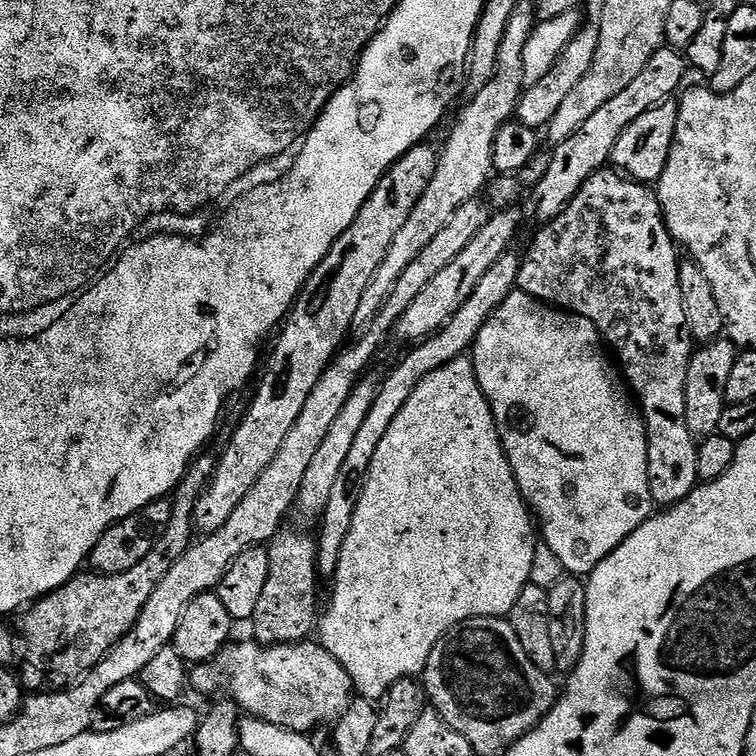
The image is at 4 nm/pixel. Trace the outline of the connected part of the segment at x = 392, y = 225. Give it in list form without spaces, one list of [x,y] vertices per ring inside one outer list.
[[[428,142],[417,144],[388,168],[357,218],[339,236],[338,242],[307,280],[304,291],[292,305],[291,312],[275,337],[272,365],[264,377],[259,377],[261,380],[256,388],[256,397],[241,418],[224,454],[219,455],[216,473],[207,491],[196,503],[193,523],[197,533],[217,532],[226,526],[226,522],[230,522],[230,516],[234,510],[238,510],[242,498],[250,494],[258,478],[262,478],[266,466],[274,462],[286,434],[290,434],[294,422],[298,422],[298,414],[302,414],[306,398],[310,398],[314,386],[318,386],[318,378],[322,378],[337,352],[345,347],[349,339],[348,331],[353,331],[354,314],[358,314],[358,305],[366,287],[385,260],[395,235],[406,226],[410,213],[416,208],[437,170],[439,153],[430,145]]]

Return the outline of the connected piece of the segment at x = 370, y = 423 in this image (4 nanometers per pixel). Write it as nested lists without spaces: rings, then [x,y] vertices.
[[[515,254],[503,256],[490,268],[486,270],[482,282],[474,289],[474,294],[466,298],[466,306],[458,310],[458,314],[446,327],[440,329],[427,340],[417,343],[396,364],[396,369],[389,374],[379,385],[380,389],[374,398],[374,406],[370,406],[370,414],[366,414],[366,422],[358,429],[358,435],[354,437],[352,449],[346,453],[346,462],[334,481],[334,487],[330,490],[330,502],[326,502],[326,510],[319,517],[320,532],[316,541],[316,570],[321,577],[335,577],[338,570],[338,560],[342,554],[342,546],[346,546],[346,534],[350,534],[350,526],[354,526],[354,510],[358,510],[358,498],[366,490],[366,478],[370,474],[370,462],[374,462],[374,453],[386,438],[386,430],[394,423],[394,418],[402,411],[402,406],[410,399],[410,394],[434,370],[438,370],[444,364],[449,364],[461,359],[476,343],[482,326],[506,302],[506,298],[517,287],[516,279],[520,273],[521,257]]]

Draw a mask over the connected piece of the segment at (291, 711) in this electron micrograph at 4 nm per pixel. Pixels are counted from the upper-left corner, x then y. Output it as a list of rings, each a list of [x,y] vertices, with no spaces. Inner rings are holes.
[[[235,642],[229,643],[227,647],[221,649],[215,656],[215,659],[208,661],[207,663],[197,663],[190,672],[190,684],[191,687],[196,687],[200,692],[216,692],[219,688],[228,688],[228,692],[231,699],[234,701],[237,708],[240,709],[241,713],[257,716],[262,718],[266,722],[274,722],[274,726],[286,726],[290,730],[298,730],[299,732],[311,733],[312,728],[316,728],[319,724],[324,724],[335,721],[339,717],[340,713],[348,707],[350,701],[354,696],[354,689],[352,687],[352,679],[350,674],[346,674],[346,670],[338,662],[338,658],[334,658],[326,649],[323,644],[319,642],[301,642],[298,644],[269,644],[267,646],[259,642],[251,642],[252,644],[234,644]]]

